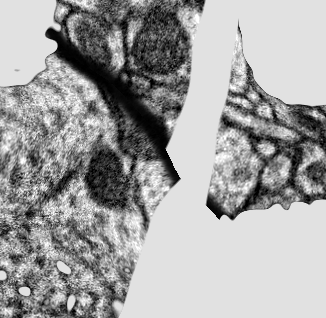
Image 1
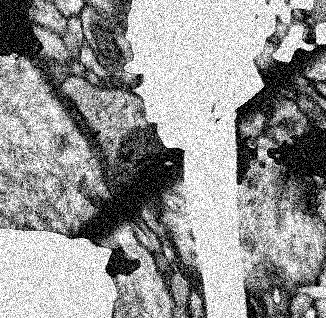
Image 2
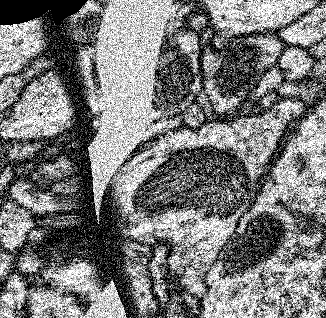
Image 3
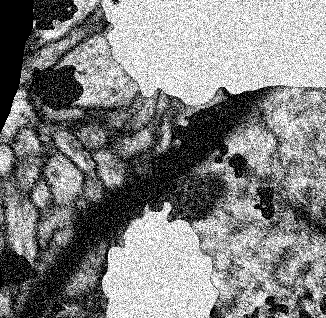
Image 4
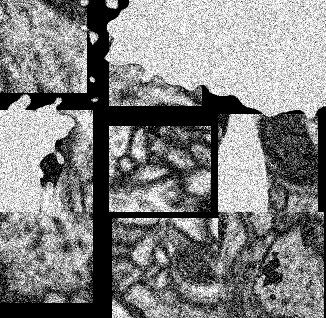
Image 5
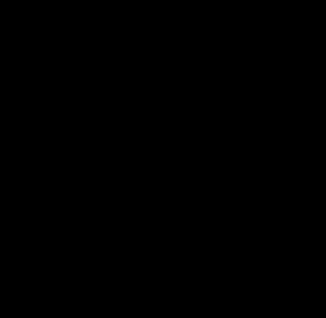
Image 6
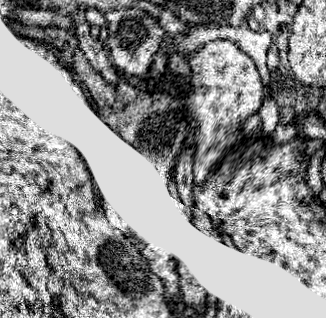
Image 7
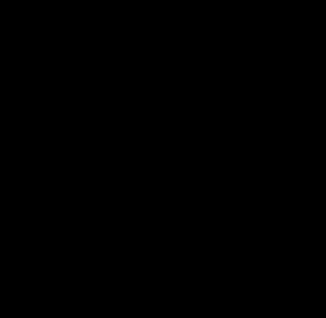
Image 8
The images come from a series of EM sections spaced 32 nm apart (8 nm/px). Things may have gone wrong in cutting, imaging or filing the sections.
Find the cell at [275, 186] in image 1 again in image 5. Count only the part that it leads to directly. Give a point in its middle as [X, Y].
[147, 174]

